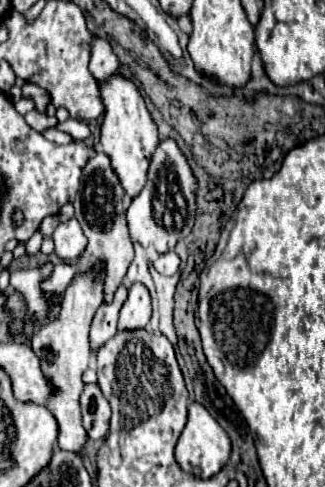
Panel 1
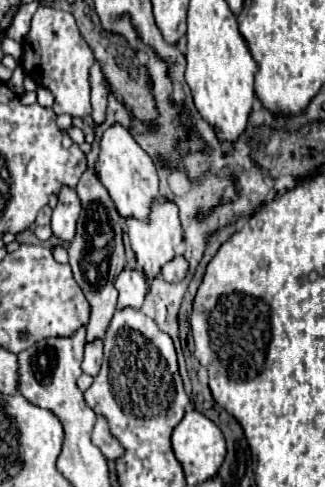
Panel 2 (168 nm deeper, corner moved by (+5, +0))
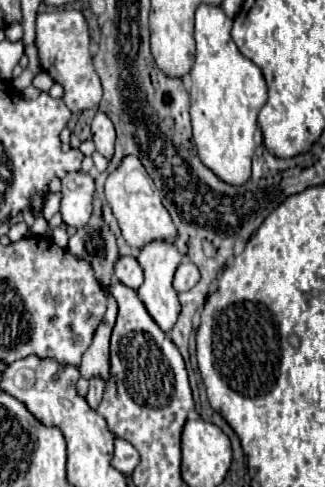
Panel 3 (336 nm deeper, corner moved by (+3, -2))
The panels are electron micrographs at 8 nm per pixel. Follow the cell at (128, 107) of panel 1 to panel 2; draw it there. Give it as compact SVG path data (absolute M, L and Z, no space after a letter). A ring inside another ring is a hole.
M113 124L101 138L99 154L99 180L107 188L121 218L149 220L149 212L159 196L159 176L151 156L133 140L121 124Z

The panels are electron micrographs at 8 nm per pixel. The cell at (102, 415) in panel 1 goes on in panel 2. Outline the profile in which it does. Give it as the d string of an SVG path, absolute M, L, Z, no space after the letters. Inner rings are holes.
M97 416L95 428L93 428L93 444L103 452L107 460L117 460L125 454L125 448L121 448L121 442L109 432L107 420L103 416Z

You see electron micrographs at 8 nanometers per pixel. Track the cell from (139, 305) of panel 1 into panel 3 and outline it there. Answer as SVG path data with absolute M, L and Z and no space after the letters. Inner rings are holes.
M125 256L115 264L115 278L133 290L139 290L139 286L143 284L143 270L135 258Z

